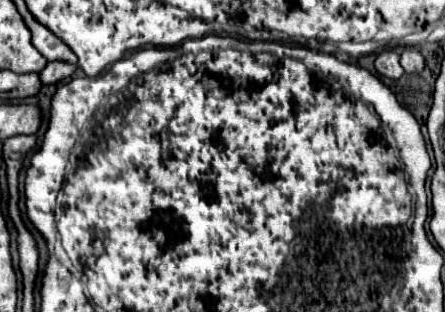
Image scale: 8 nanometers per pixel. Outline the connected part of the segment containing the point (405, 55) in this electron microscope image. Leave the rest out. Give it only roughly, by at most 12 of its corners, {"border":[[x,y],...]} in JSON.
{"border":[[417,49],[401,53],[405,73],[419,73],[425,59]]}

